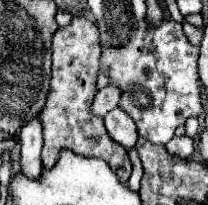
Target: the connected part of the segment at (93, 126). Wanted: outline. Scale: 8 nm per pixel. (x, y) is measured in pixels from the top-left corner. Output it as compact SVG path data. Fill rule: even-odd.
M73 17L67 29L59 29L53 35L53 77L51 77L51 91L47 95L47 105L41 111L41 125L43 125L43 165L51 169L59 159L59 151L71 149L83 157L99 157L115 169L117 177L127 183L131 175L131 163L127 151L115 143L103 125L103 119L91 115L89 107L97 93L95 81L99 71L99 41L97 41L97 27L93 21L85 17Z

